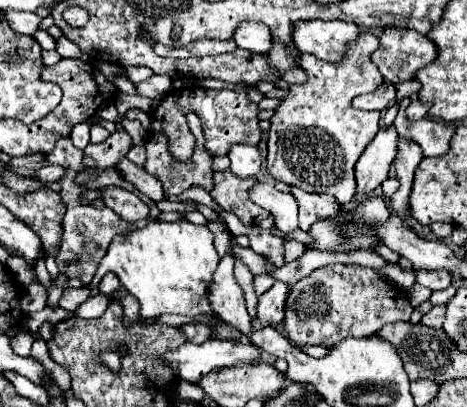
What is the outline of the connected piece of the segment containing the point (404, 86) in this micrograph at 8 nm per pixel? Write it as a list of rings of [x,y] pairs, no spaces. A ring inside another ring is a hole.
[[[417,80],[401,82],[401,84],[395,86],[395,88],[397,88],[397,100],[401,100],[401,98],[405,98],[405,96],[411,96],[411,94],[417,94],[417,92],[421,90],[421,86],[419,86]]]

